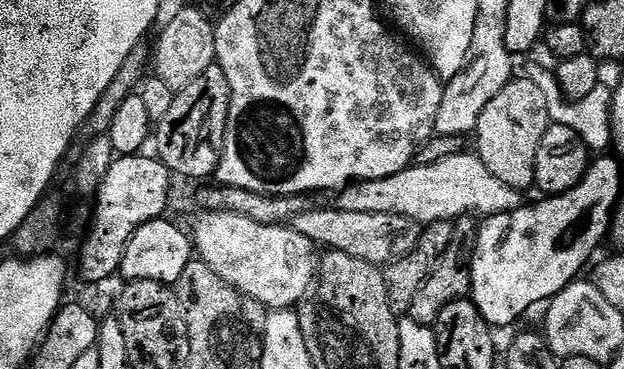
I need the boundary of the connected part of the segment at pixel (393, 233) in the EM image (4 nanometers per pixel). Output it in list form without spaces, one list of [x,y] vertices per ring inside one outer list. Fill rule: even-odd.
[[[315,205],[308,213],[295,217],[292,226],[296,233],[308,237],[315,248],[348,253],[348,257],[375,265],[389,264],[395,257],[403,257],[416,250],[423,232],[423,228],[408,217],[388,213],[348,213],[337,205]]]

